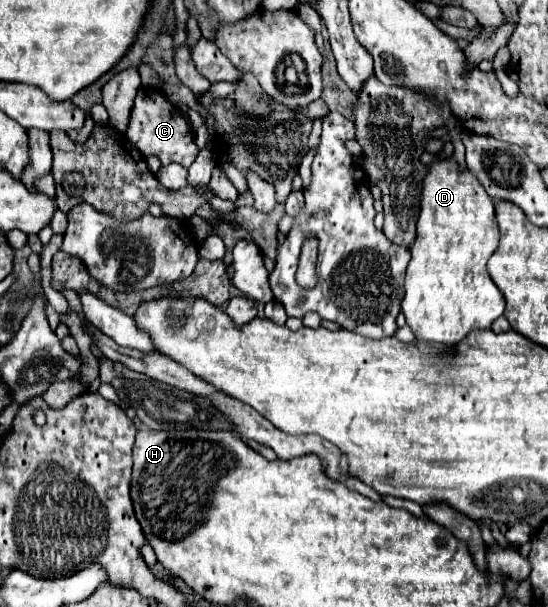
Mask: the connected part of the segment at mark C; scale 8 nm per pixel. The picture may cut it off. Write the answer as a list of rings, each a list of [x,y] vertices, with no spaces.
[[[150,88],[138,90],[136,102],[132,108],[132,116],[130,116],[130,126],[126,130],[126,138],[142,154],[156,154],[160,158],[162,166],[176,162],[176,164],[188,168],[198,154],[198,146],[194,144],[192,128],[190,128],[188,120],[184,118],[182,110],[178,106],[174,106],[172,102],[168,102],[158,88],[156,90],[150,90]]]

